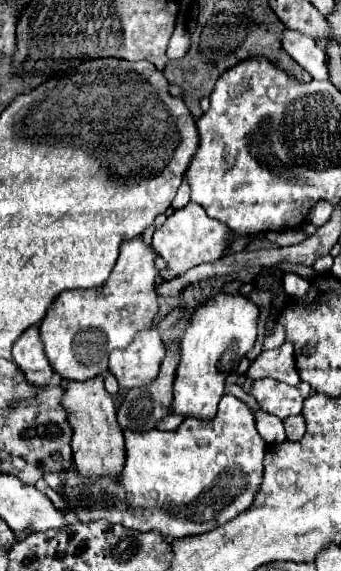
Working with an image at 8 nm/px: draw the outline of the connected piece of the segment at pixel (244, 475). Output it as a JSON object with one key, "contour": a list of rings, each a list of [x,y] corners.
{"contour":[[[226,394],[220,400],[218,414],[212,422],[184,420],[172,432],[124,430],[124,442],[126,442],[126,462],[120,476],[96,478],[96,476],[84,476],[78,470],[62,470],[64,486],[60,496],[68,504],[68,510],[72,510],[82,524],[88,524],[92,520],[108,520],[112,524],[122,524],[138,532],[158,530],[166,538],[170,536],[180,538],[214,530],[232,520],[242,510],[246,510],[252,504],[256,490],[260,488],[260,478],[264,470],[262,458],[268,450],[266,442],[256,432],[250,408],[242,400],[230,394]]]}

